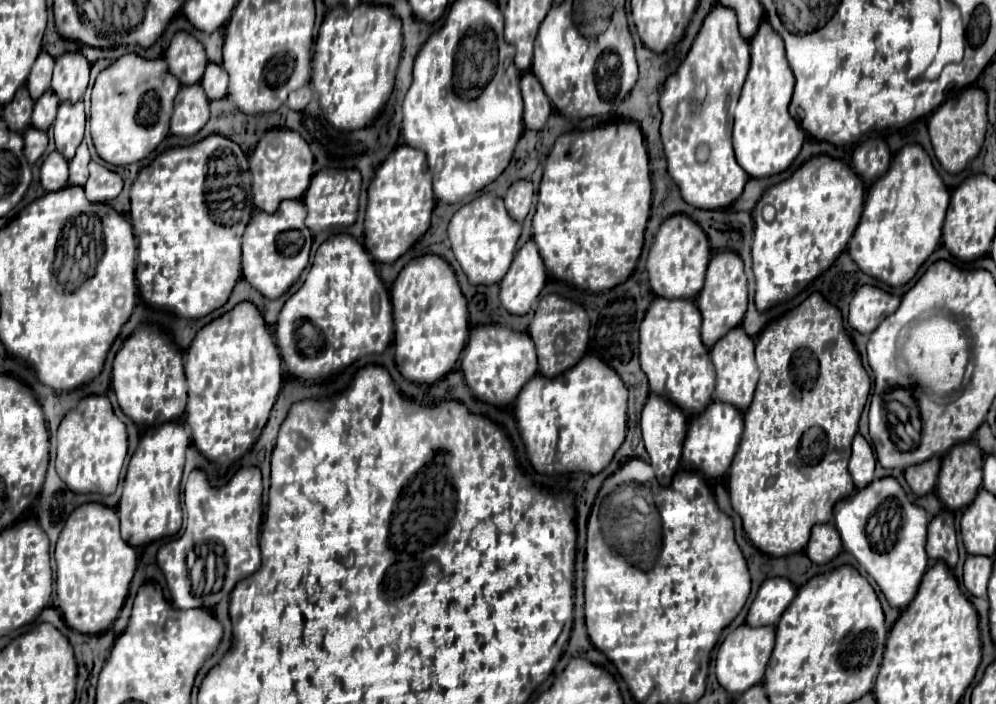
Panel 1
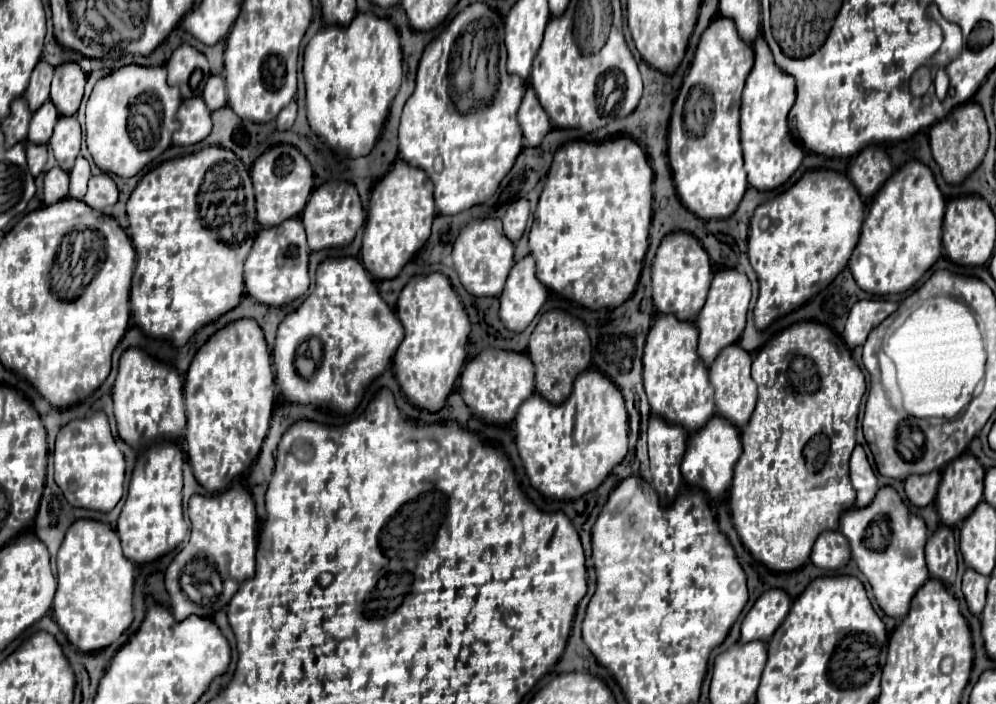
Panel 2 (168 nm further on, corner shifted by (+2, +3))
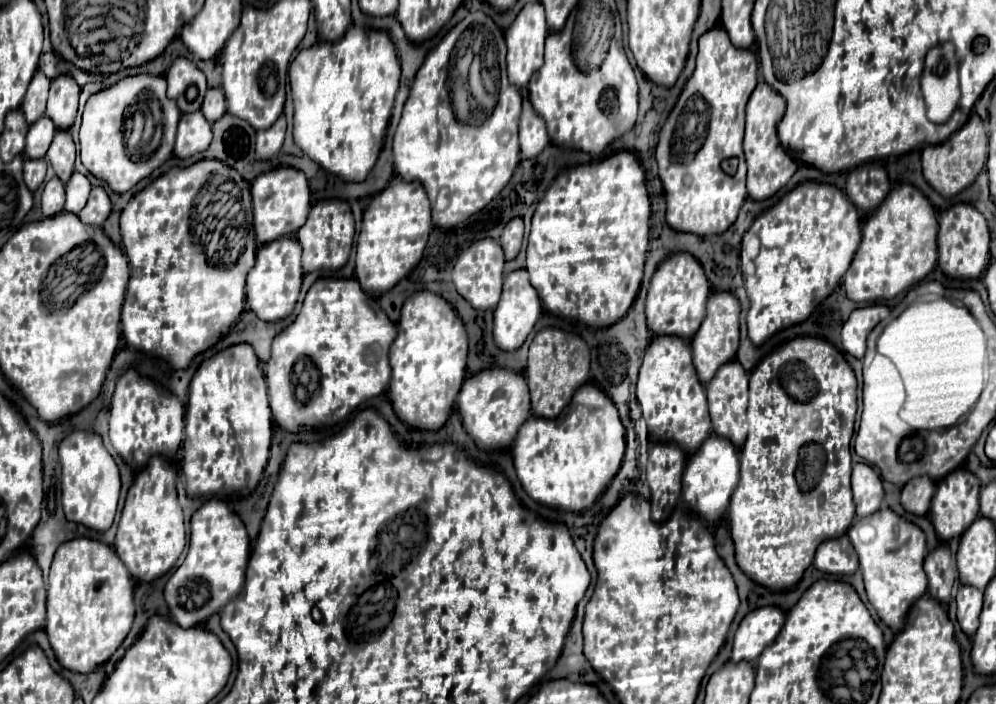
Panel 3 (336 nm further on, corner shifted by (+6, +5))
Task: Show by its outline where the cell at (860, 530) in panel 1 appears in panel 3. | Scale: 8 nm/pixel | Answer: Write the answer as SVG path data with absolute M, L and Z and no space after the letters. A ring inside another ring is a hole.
M884 507L874 515L856 519L846 535L858 553L868 601L890 629L900 631L904 627L904 617L910 605L922 597L928 587L926 573L922 569L922 561L926 557L924 531L918 525L896 515L890 507Z

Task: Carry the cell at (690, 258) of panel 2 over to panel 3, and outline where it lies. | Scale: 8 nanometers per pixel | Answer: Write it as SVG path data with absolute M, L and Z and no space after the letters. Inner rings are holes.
M670 255L664 259L650 281L648 297L646 297L646 319L648 327L656 335L678 335L678 337L694 337L702 319L706 297L710 293L710 283L702 271L702 265L692 255Z

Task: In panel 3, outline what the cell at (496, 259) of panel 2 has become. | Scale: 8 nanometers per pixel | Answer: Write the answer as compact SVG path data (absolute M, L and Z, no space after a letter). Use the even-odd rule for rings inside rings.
M478 239L468 249L458 255L458 261L452 269L452 281L456 291L474 307L474 309L494 309L498 305L502 293L502 277L504 277L504 251L496 239Z

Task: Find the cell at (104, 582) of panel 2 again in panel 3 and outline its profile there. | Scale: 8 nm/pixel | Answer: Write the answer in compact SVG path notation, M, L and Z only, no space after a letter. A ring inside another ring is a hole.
M88 537L62 543L48 575L46 633L62 667L88 673L110 659L134 621L134 581L114 547Z

